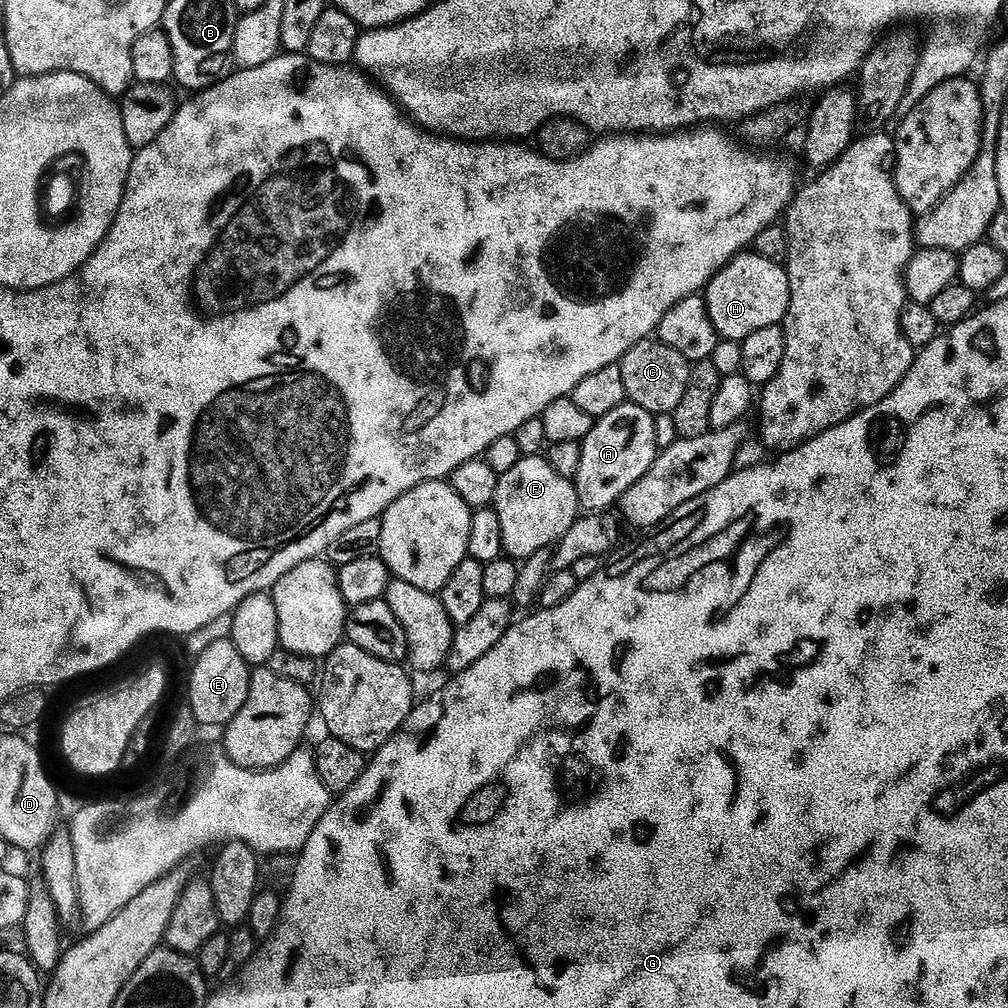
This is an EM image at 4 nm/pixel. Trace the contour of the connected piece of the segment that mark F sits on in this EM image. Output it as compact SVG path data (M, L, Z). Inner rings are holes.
M521 455L518 466L502 474L498 482L495 510L502 522L502 542L505 553L517 562L523 562L538 550L560 543L567 531L582 516L580 499L573 481L567 480L543 455Z

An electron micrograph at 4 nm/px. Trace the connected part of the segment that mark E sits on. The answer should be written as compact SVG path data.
M231 640L214 642L206 654L195 657L192 668L192 677L188 680L188 698L186 704L192 708L196 721L200 726L206 724L220 724L227 726L242 710L248 697L248 687L252 672L250 665L238 654Z

